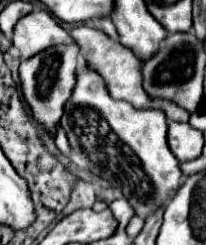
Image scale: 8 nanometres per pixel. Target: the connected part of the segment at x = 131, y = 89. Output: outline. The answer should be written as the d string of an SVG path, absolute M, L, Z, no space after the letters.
M79 25L79 27L73 27L71 29L71 39L79 45L79 55L85 59L87 67L97 71L105 85L107 85L107 91L113 99L117 101L127 101L131 103L133 107L137 109L161 109L165 115L167 115L167 121L179 121L179 123L185 123L189 119L189 113L183 111L181 107L175 107L175 103L163 103L161 99L151 99L145 91L143 91L143 79L139 77L139 59L135 59L133 51L123 47L121 43L117 41L111 41L103 31L99 29L93 29L93 27L87 27L87 25Z

